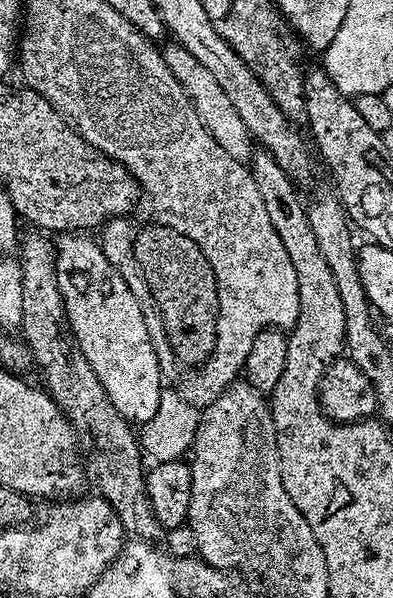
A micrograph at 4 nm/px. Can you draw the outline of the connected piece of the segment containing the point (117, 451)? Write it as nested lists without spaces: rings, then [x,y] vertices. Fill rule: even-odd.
[[[31,234],[22,241],[21,265],[24,276],[24,320],[22,339],[31,350],[34,367],[43,375],[42,383],[52,402],[63,411],[76,433],[91,439],[91,457],[85,460],[88,481],[98,495],[113,506],[128,537],[147,544],[158,545],[165,536],[157,514],[153,514],[153,502],[147,493],[147,472],[143,468],[145,453],[136,429],[120,414],[109,398],[105,386],[97,378],[93,366],[79,349],[71,324],[67,321],[67,307],[59,289],[57,274],[57,248],[43,234]],[[47,383],[47,384],[46,384]],[[84,432],[84,433],[83,433]]]

